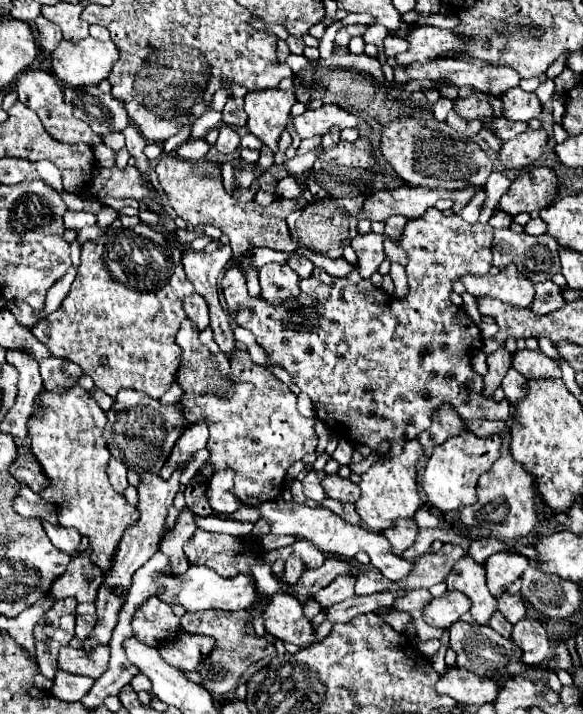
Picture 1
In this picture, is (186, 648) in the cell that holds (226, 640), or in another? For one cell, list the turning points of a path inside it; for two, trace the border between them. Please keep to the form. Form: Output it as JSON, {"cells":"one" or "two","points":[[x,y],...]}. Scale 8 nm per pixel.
{"cells":"two","points":[[183,631],[192,634],[211,636],[216,641],[215,650],[210,654],[210,656],[208,656],[208,658],[206,658],[200,664],[198,672]]}

